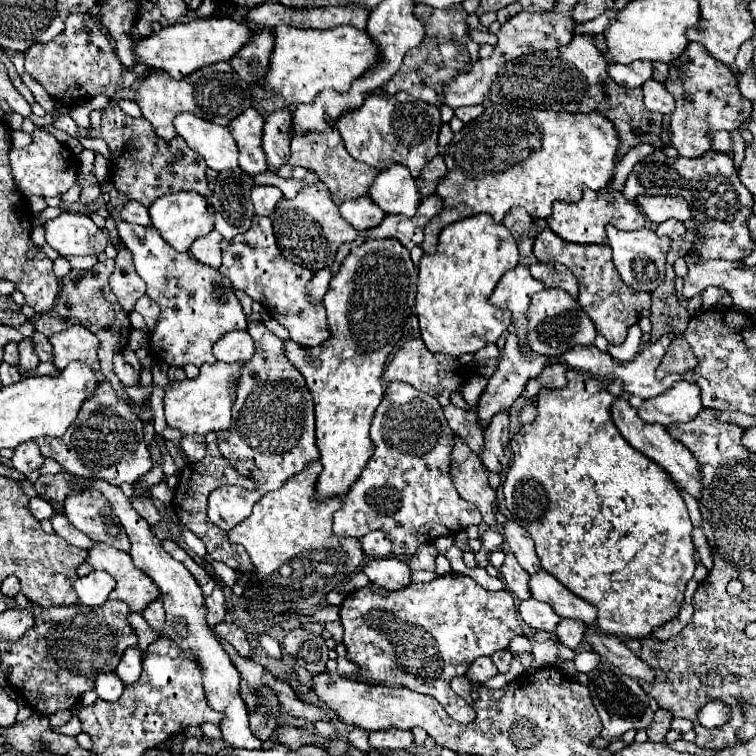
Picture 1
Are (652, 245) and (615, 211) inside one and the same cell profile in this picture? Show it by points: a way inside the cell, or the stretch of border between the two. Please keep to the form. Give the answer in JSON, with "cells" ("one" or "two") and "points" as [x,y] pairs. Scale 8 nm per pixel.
{"cells":"two","points":[[607,244],[607,226],[614,226],[618,229],[621,229],[622,231],[635,231],[644,228]]}

